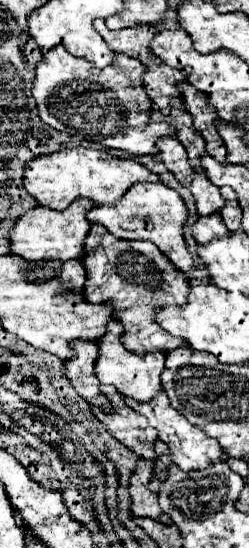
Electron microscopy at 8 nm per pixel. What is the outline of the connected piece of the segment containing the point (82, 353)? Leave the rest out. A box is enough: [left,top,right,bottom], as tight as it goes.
[64,341,110,411]

